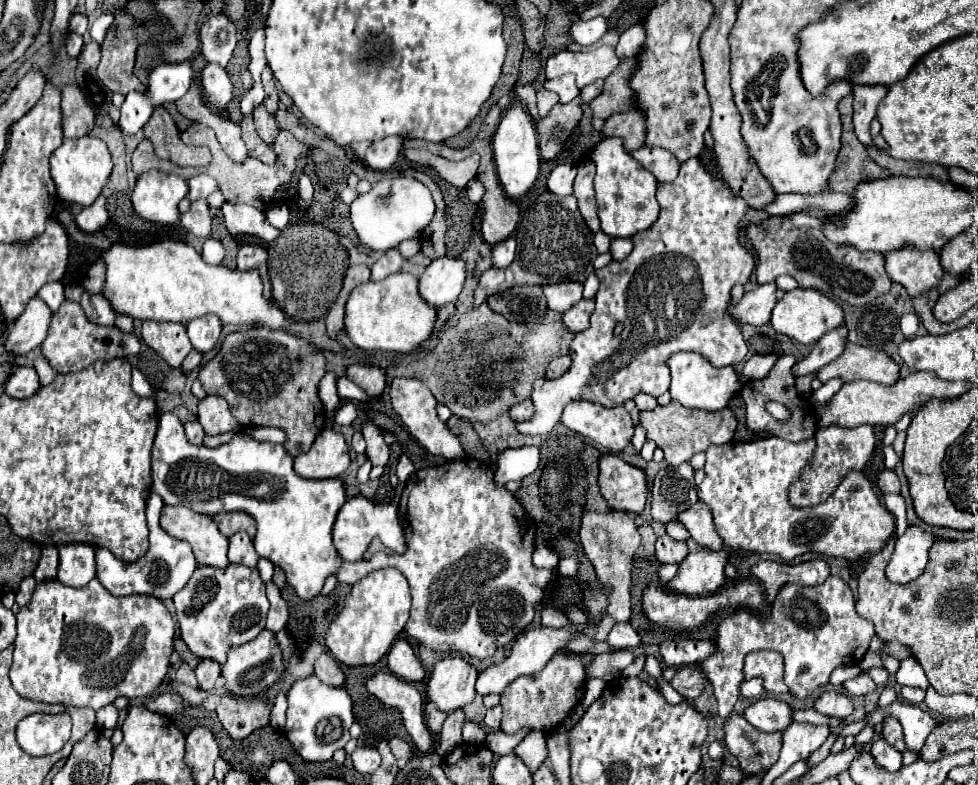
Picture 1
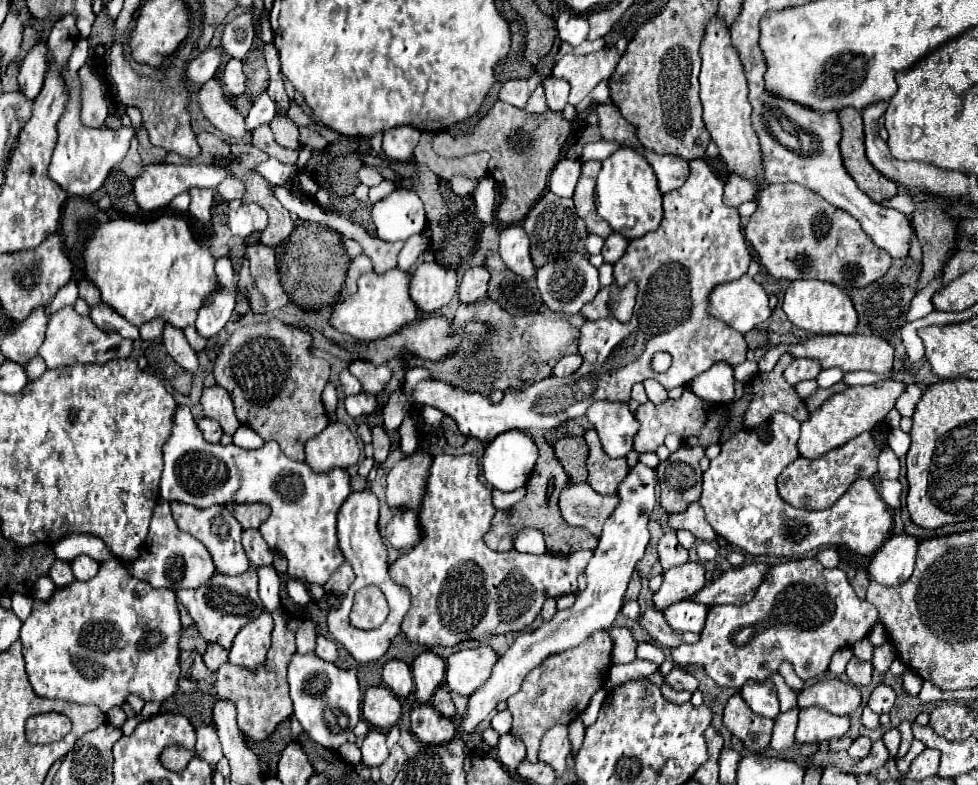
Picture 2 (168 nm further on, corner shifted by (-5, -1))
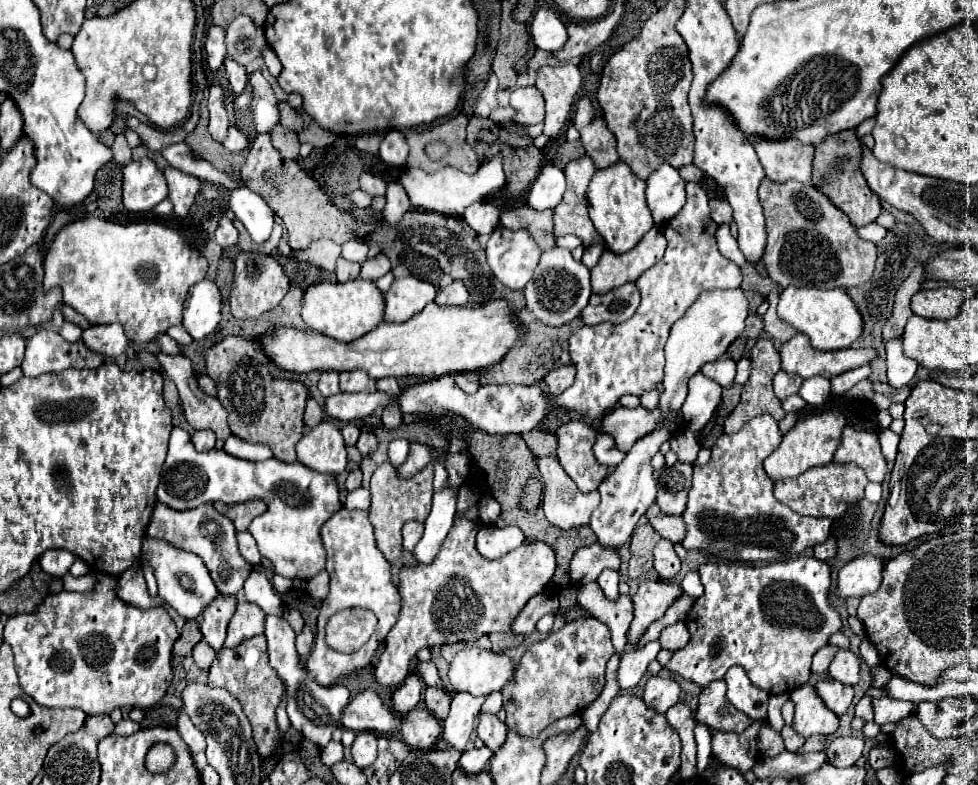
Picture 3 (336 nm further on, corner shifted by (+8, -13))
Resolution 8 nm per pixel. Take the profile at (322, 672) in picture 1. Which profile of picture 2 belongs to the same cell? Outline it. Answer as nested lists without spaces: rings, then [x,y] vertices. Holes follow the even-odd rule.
[[[317,635],[317,649],[315,649],[315,655],[321,657],[323,661],[335,663],[335,661],[337,661],[337,647],[335,647],[335,643],[329,641],[327,637]]]

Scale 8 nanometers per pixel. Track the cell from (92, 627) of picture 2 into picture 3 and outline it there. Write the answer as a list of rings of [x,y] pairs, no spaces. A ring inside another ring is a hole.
[[[98,575],[100,581],[98,585],[88,591],[88,593],[56,593],[56,595],[48,595],[46,601],[34,611],[34,613],[24,613],[24,615],[14,615],[8,619],[6,627],[4,627],[4,641],[12,645],[14,649],[14,661],[16,661],[16,671],[20,677],[20,687],[38,703],[44,707],[80,707],[86,715],[102,715],[102,713],[112,713],[116,707],[140,707],[140,709],[148,709],[152,705],[156,705],[164,693],[170,687],[172,681],[172,667],[170,667],[170,659],[172,659],[172,647],[178,639],[178,629],[176,623],[172,621],[172,617],[168,615],[168,611],[164,607],[152,607],[152,609],[140,609],[140,607],[132,607],[124,601],[120,601],[114,593],[114,585],[116,579],[110,575]]]

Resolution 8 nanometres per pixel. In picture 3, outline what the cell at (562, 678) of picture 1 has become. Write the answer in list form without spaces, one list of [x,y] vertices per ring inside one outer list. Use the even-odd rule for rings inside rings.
[[[596,617],[570,621],[560,631],[552,631],[546,639],[532,643],[518,665],[516,681],[502,689],[508,729],[536,737],[556,719],[582,713],[600,697],[604,669],[612,653],[610,629]]]

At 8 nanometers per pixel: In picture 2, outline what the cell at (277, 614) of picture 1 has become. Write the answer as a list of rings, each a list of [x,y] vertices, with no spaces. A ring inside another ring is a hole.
[[[277,607],[273,613],[275,629],[273,629],[273,643],[267,653],[267,661],[263,667],[259,667],[255,673],[235,667],[231,663],[225,663],[217,671],[217,695],[225,701],[233,701],[237,709],[237,725],[245,733],[247,739],[263,741],[267,739],[273,729],[293,715],[293,703],[289,697],[289,685],[287,685],[287,667],[289,657],[295,653],[295,633],[289,631],[283,607]]]

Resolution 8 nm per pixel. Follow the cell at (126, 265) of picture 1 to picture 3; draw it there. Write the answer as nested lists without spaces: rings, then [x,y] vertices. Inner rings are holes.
[[[84,217],[64,225],[50,243],[44,257],[44,291],[60,285],[64,303],[82,313],[92,325],[122,323],[132,343],[148,343],[164,329],[182,323],[186,293],[194,283],[202,281],[206,271],[206,257],[192,249],[177,229],[160,223],[122,225],[100,217]]]

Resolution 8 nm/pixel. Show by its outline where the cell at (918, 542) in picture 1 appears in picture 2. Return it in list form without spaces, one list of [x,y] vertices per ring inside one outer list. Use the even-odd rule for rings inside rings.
[[[901,533],[893,535],[871,559],[869,563],[869,577],[875,579],[881,585],[901,585],[905,583],[913,569],[915,569],[915,557],[917,557],[917,545],[919,539]]]

